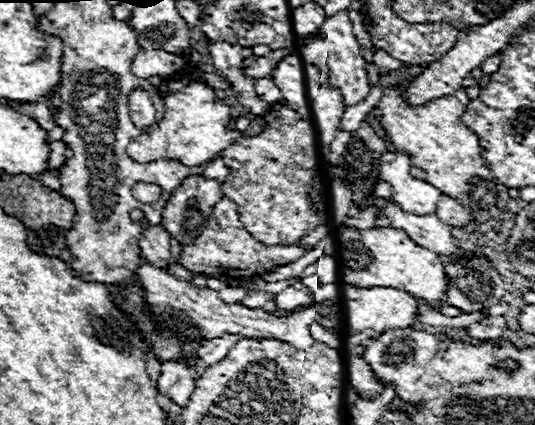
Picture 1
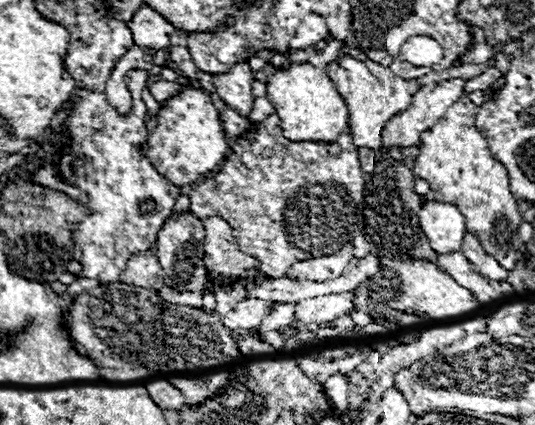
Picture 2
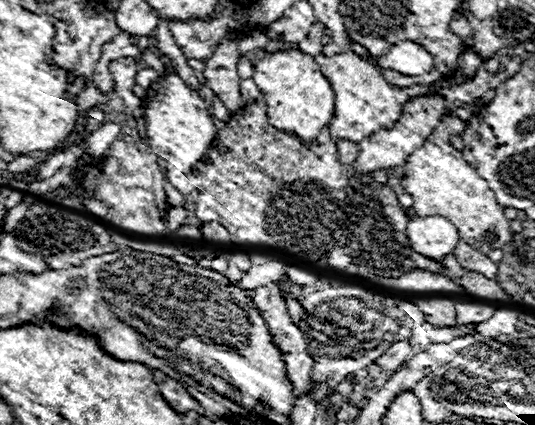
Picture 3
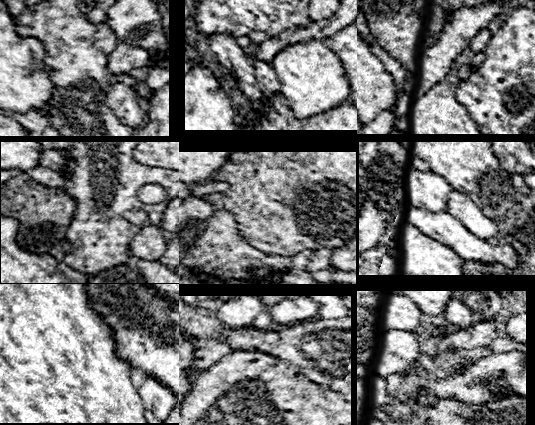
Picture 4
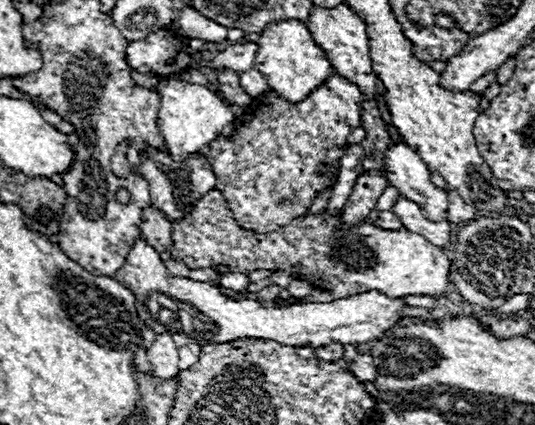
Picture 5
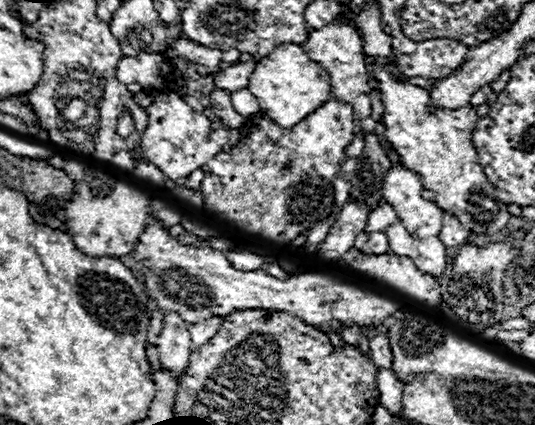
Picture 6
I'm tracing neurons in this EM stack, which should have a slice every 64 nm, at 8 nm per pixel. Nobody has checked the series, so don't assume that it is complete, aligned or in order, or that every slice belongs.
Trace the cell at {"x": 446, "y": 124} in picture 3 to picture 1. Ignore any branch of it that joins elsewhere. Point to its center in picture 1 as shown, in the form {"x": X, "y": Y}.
{"x": 433, "y": 134}

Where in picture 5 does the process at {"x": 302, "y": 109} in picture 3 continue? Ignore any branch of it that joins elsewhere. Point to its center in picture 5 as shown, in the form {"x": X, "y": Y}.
{"x": 286, "y": 52}

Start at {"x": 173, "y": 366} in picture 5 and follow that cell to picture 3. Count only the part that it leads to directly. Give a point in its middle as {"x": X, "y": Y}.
{"x": 180, "y": 399}

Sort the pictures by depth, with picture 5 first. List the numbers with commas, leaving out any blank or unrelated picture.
5, 6, 1, 4, 2, 3

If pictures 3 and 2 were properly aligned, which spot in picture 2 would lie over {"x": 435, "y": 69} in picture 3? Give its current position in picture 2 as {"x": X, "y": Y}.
{"x": 446, "y": 62}

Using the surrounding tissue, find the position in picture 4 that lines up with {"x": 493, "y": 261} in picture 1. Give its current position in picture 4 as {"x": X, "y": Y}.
{"x": 505, "y": 252}

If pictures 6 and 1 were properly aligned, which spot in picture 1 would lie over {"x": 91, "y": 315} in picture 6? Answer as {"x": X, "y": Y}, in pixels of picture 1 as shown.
{"x": 91, "y": 339}

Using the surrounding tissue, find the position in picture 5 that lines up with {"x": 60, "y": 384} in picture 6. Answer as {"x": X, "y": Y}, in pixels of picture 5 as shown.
{"x": 52, "y": 394}

